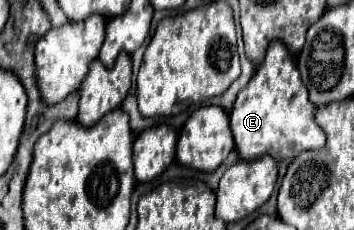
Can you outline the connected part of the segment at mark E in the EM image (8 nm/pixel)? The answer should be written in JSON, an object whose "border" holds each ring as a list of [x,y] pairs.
{"border":[[[274,40],[266,52],[266,60],[258,66],[248,86],[240,90],[230,112],[230,130],[240,158],[254,160],[270,154],[274,160],[294,160],[304,150],[322,148],[326,136],[314,122],[314,110],[316,106],[308,100],[306,86],[300,80],[292,56],[282,42]]]}

